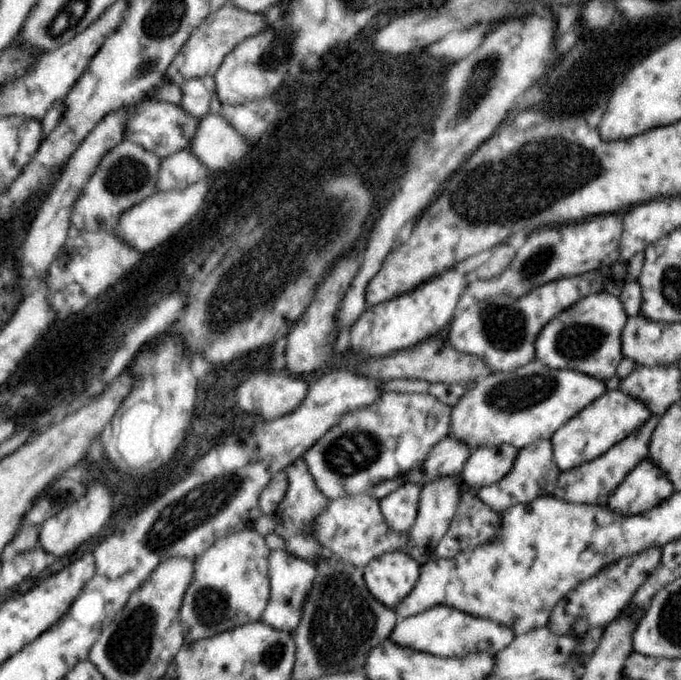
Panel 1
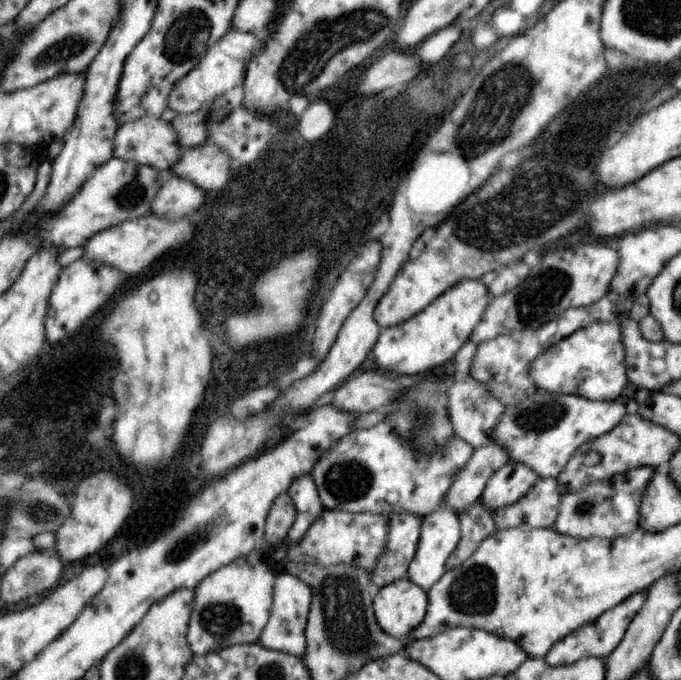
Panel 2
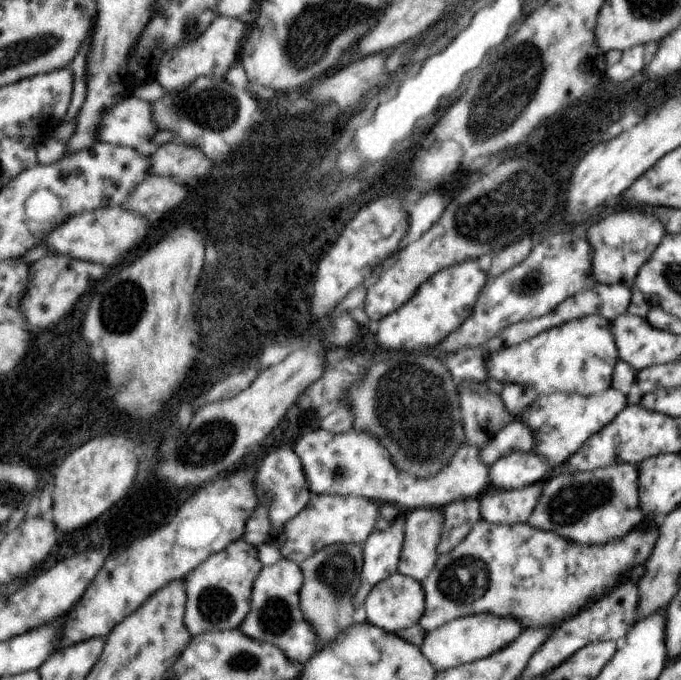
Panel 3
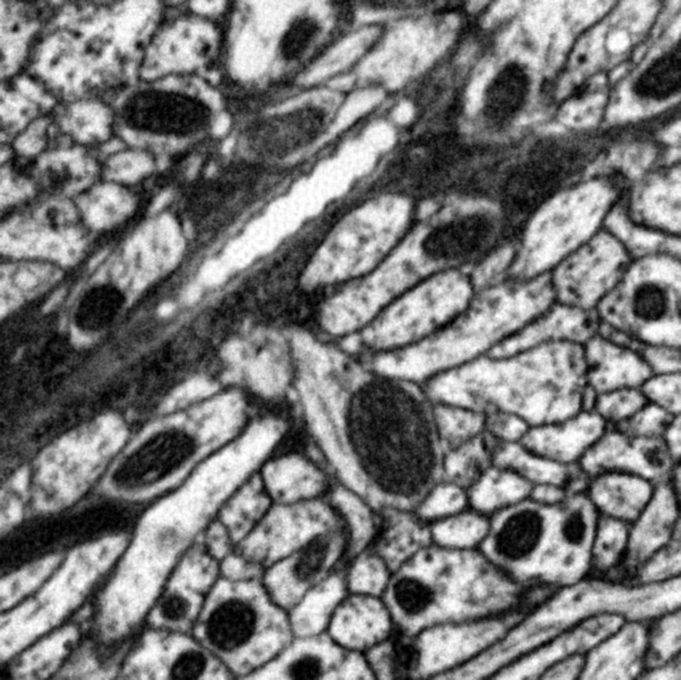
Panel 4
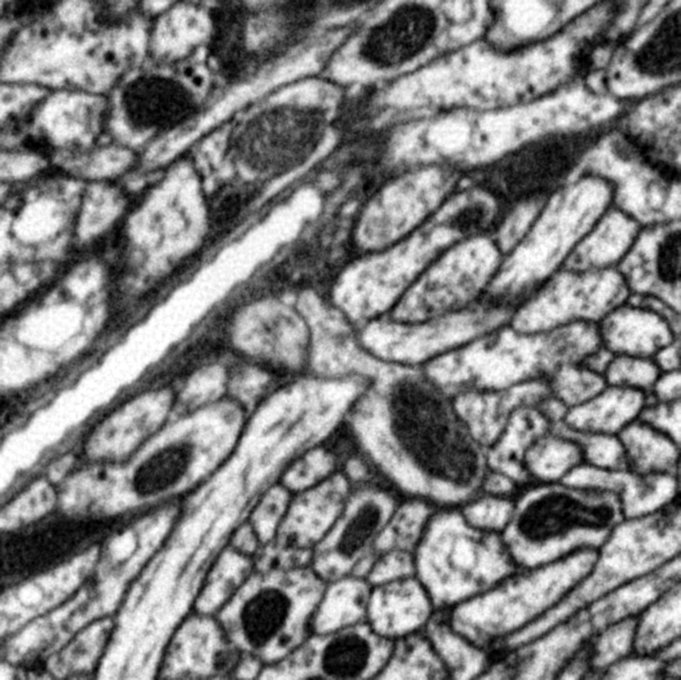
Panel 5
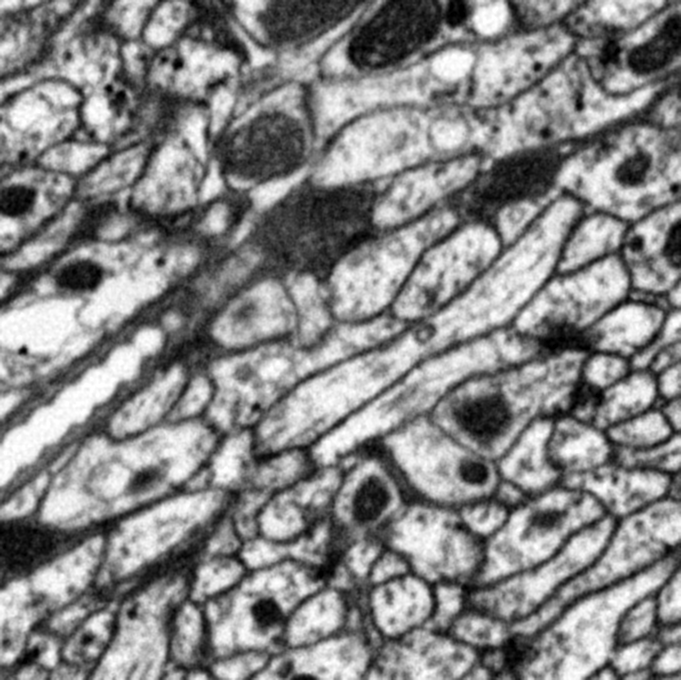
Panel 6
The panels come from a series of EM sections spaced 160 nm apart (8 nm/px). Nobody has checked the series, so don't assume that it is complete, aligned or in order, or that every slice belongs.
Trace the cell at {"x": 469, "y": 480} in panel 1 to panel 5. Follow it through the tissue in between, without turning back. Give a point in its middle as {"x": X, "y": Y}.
{"x": 549, "y": 459}

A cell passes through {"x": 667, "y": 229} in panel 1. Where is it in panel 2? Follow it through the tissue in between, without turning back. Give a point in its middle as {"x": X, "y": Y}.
{"x": 643, "y": 256}

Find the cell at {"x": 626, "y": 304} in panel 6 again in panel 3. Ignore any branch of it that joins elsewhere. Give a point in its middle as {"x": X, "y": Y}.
{"x": 641, "y": 346}

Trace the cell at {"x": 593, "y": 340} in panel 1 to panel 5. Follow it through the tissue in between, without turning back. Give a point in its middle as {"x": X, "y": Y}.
{"x": 504, "y": 359}

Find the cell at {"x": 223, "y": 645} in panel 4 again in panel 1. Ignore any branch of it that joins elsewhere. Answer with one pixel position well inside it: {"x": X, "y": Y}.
{"x": 293, "y": 578}

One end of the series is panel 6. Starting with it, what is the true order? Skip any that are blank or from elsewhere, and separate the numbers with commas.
6, 5, 4, 3, 2, 1

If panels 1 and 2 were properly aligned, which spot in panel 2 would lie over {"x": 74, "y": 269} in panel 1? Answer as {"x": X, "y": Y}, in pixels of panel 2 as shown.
{"x": 90, "y": 288}

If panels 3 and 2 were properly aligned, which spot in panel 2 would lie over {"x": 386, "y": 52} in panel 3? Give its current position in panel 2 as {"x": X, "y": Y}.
{"x": 384, "y": 62}

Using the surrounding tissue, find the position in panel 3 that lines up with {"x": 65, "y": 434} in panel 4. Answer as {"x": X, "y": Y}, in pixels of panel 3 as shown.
{"x": 94, "y": 431}

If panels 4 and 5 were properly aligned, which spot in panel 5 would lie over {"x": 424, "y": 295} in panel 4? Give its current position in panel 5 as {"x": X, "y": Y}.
{"x": 446, "y": 276}

